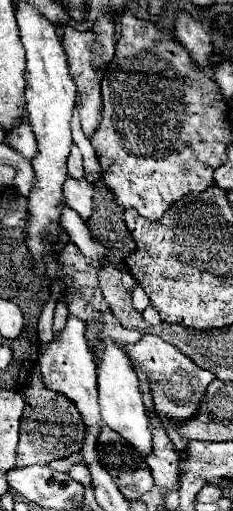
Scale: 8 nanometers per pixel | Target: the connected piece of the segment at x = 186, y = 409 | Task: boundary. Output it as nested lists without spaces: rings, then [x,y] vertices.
[[[146,334],[140,342],[130,344],[130,346],[122,346],[122,348],[124,348],[124,352],[128,354],[130,360],[140,362],[146,376],[152,376],[154,408],[160,414],[162,424],[164,424],[170,440],[176,444],[176,450],[184,454],[188,450],[188,440],[182,438],[174,428],[170,428],[170,424],[182,424],[184,420],[190,420],[190,418],[196,416],[196,412],[200,410],[200,402],[202,402],[202,396],[206,394],[208,384],[216,376],[212,372],[208,372],[208,370],[198,368],[176,346],[172,346],[170,342],[166,342],[166,340],[162,340],[160,336],[154,336],[154,334]]]

